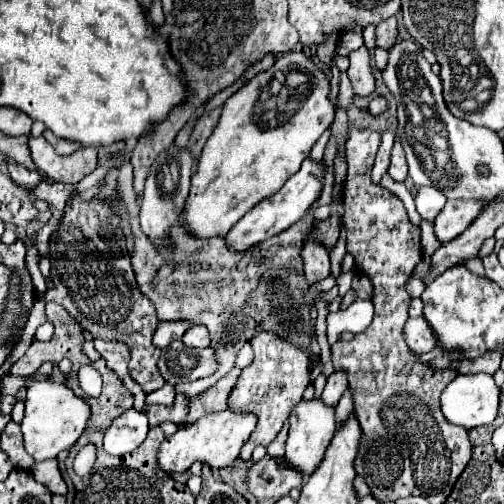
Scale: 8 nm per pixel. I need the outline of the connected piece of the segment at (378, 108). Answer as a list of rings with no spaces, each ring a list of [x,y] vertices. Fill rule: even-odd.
[[[383,95],[373,97],[371,103],[369,103],[369,113],[371,113],[371,115],[381,115],[381,113],[385,113],[387,109],[389,109],[389,101],[387,101]]]

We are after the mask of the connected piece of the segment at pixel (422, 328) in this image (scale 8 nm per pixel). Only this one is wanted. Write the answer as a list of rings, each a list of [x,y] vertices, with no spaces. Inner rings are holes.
[[[423,317],[409,319],[405,323],[405,339],[409,349],[417,355],[435,349],[435,335],[431,335],[431,327]]]

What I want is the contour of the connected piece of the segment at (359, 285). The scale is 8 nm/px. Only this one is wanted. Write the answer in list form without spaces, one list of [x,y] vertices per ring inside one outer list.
[[[361,273],[359,279],[353,279],[353,289],[357,291],[359,299],[373,299],[373,283],[371,283],[369,275]]]

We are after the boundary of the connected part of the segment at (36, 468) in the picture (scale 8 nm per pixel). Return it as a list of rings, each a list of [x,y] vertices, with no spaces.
[[[49,459],[49,461],[41,461],[41,463],[35,463],[31,467],[31,473],[33,477],[43,483],[53,495],[65,495],[67,493],[67,485],[61,477],[61,471],[59,471],[59,465],[57,465],[57,459]]]

